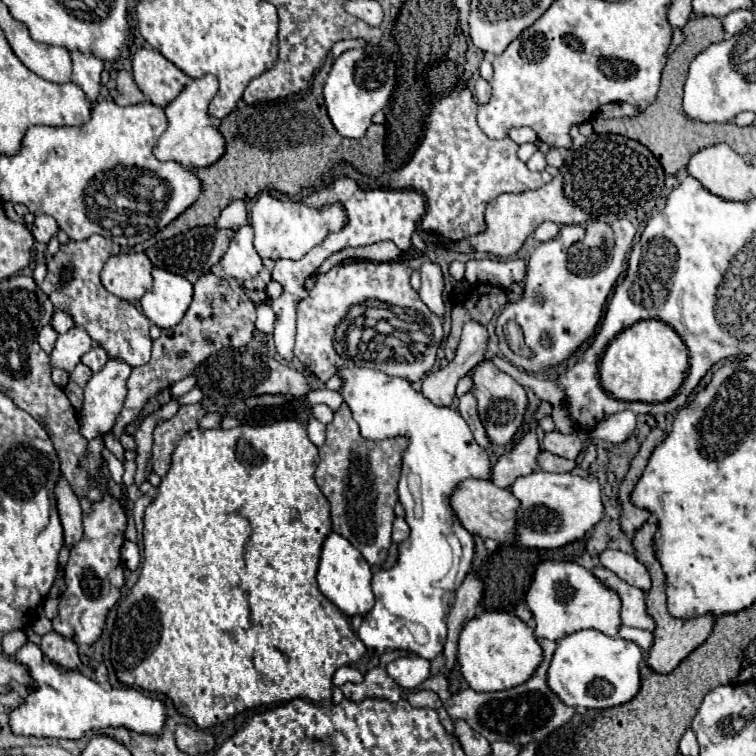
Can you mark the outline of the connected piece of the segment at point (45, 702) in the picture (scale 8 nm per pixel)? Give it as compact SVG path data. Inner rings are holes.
M26 642L14 656L28 668L36 688L30 696L10 714L12 732L24 736L52 736L78 740L86 732L102 728L128 728L136 734L160 736L168 718L168 708L160 698L152 698L134 688L108 688L104 690L96 680L86 678L80 672L62 670L42 660L42 650L34 642Z

